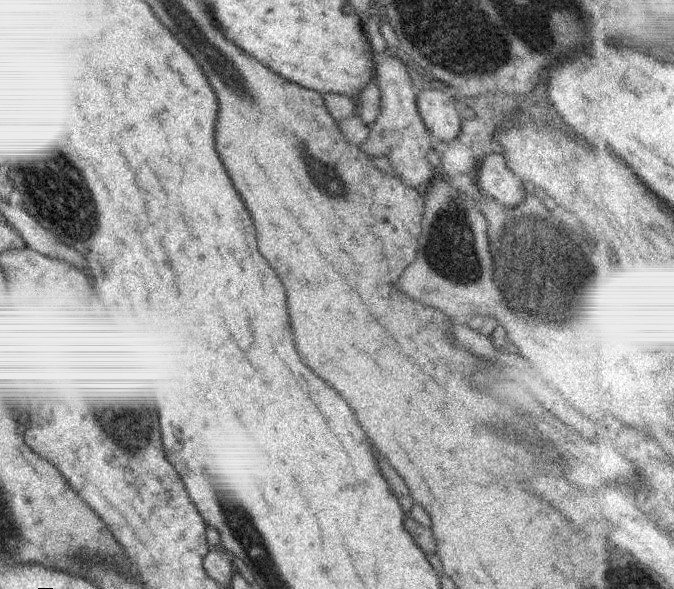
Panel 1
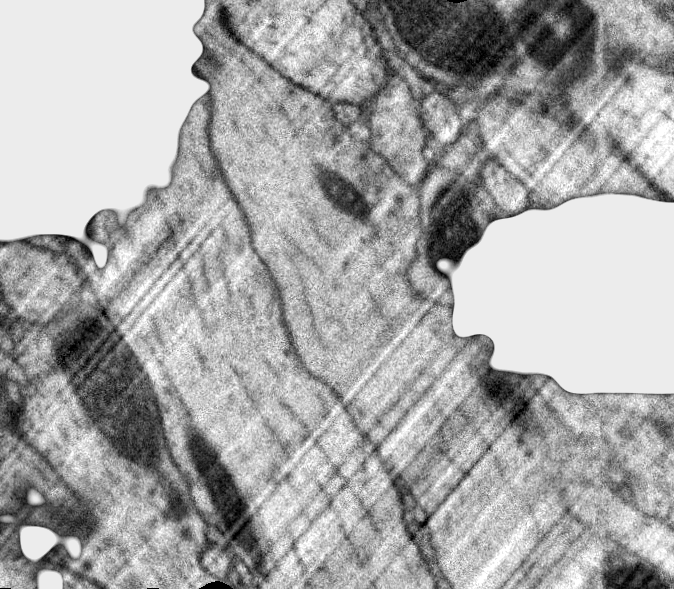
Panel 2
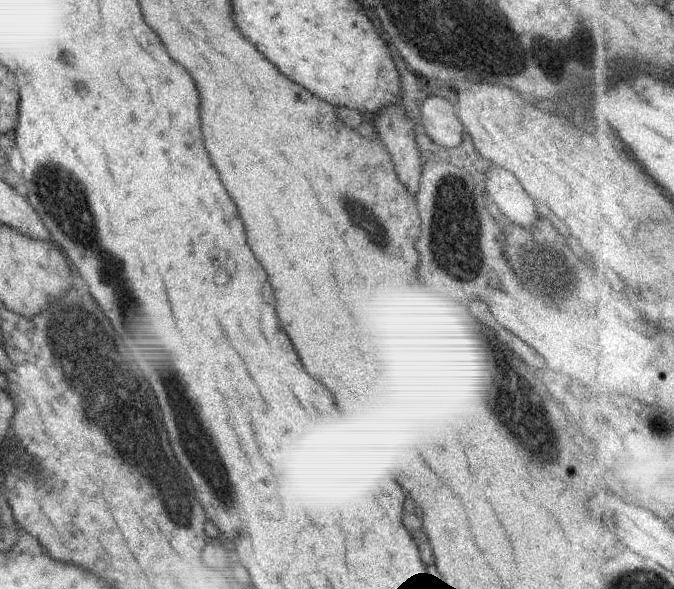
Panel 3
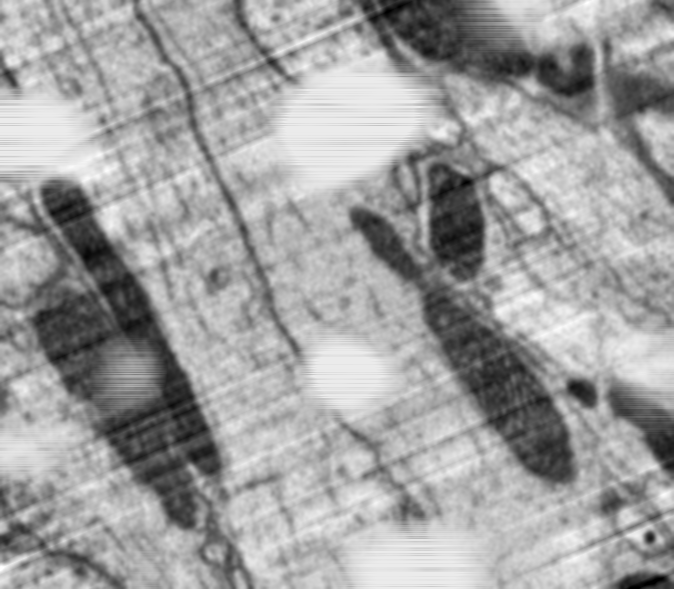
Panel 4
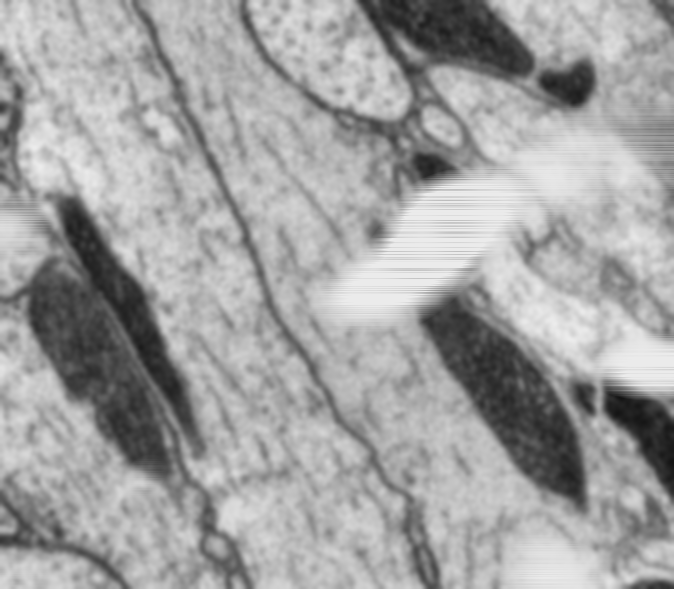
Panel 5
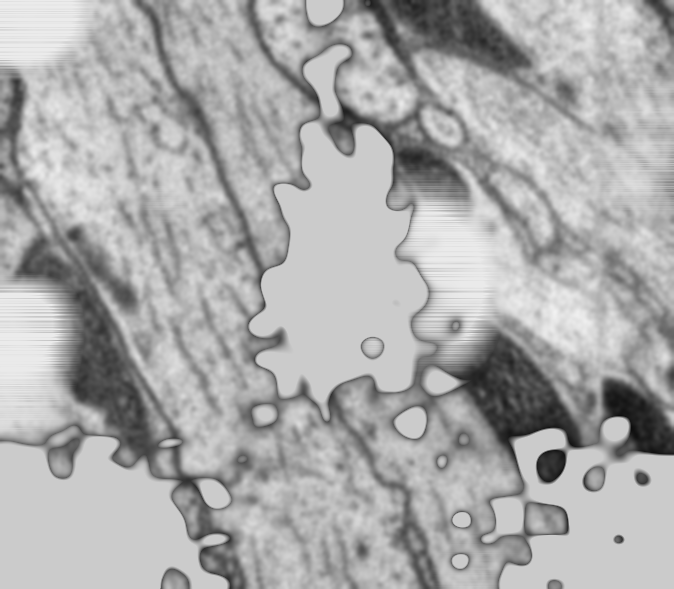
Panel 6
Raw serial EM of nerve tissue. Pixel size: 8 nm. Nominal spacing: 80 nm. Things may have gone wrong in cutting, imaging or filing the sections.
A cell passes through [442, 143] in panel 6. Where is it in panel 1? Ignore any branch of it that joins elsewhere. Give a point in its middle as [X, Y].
[439, 111]

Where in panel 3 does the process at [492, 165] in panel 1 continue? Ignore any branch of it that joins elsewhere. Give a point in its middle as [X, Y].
[504, 189]

